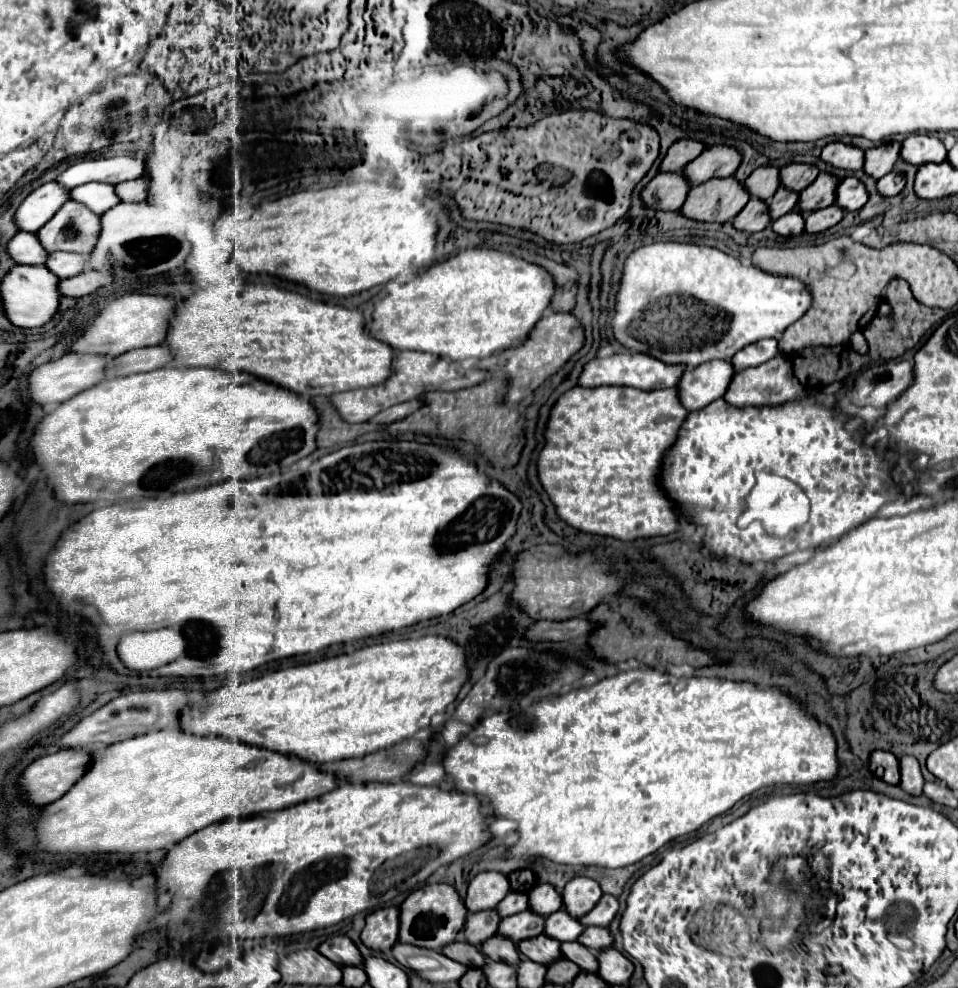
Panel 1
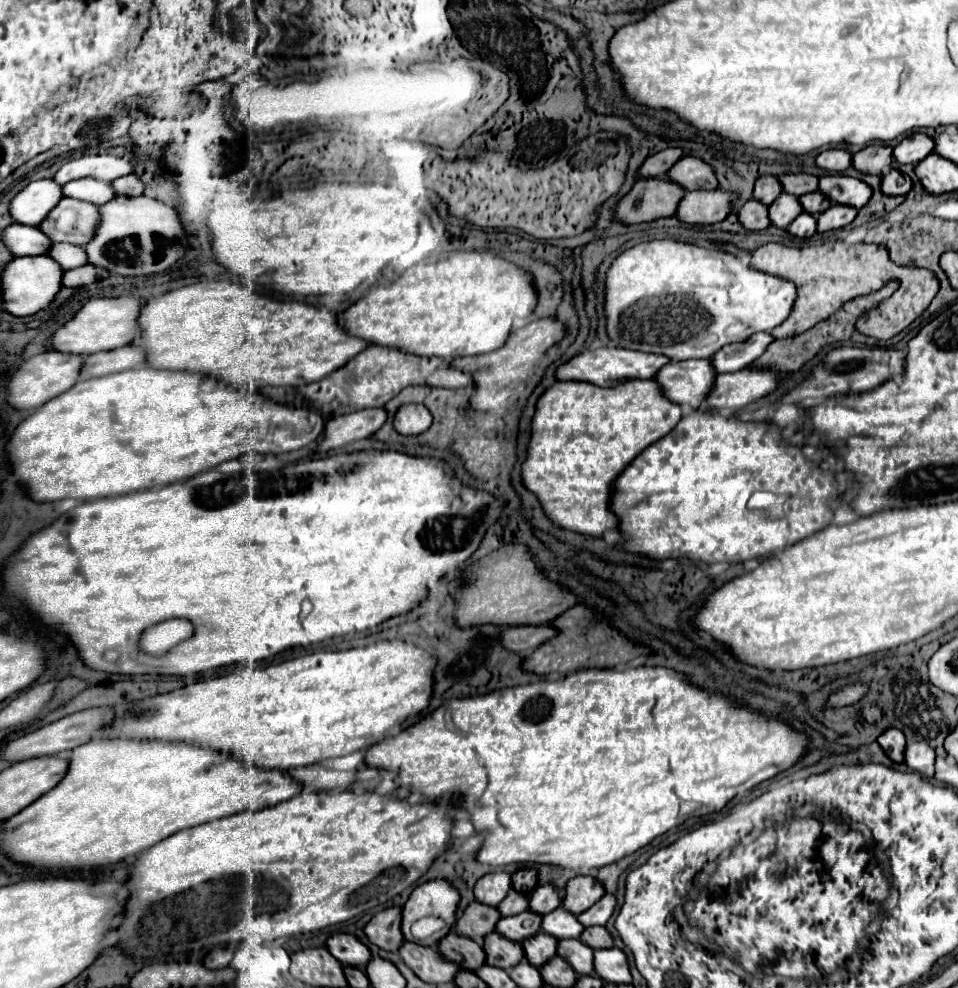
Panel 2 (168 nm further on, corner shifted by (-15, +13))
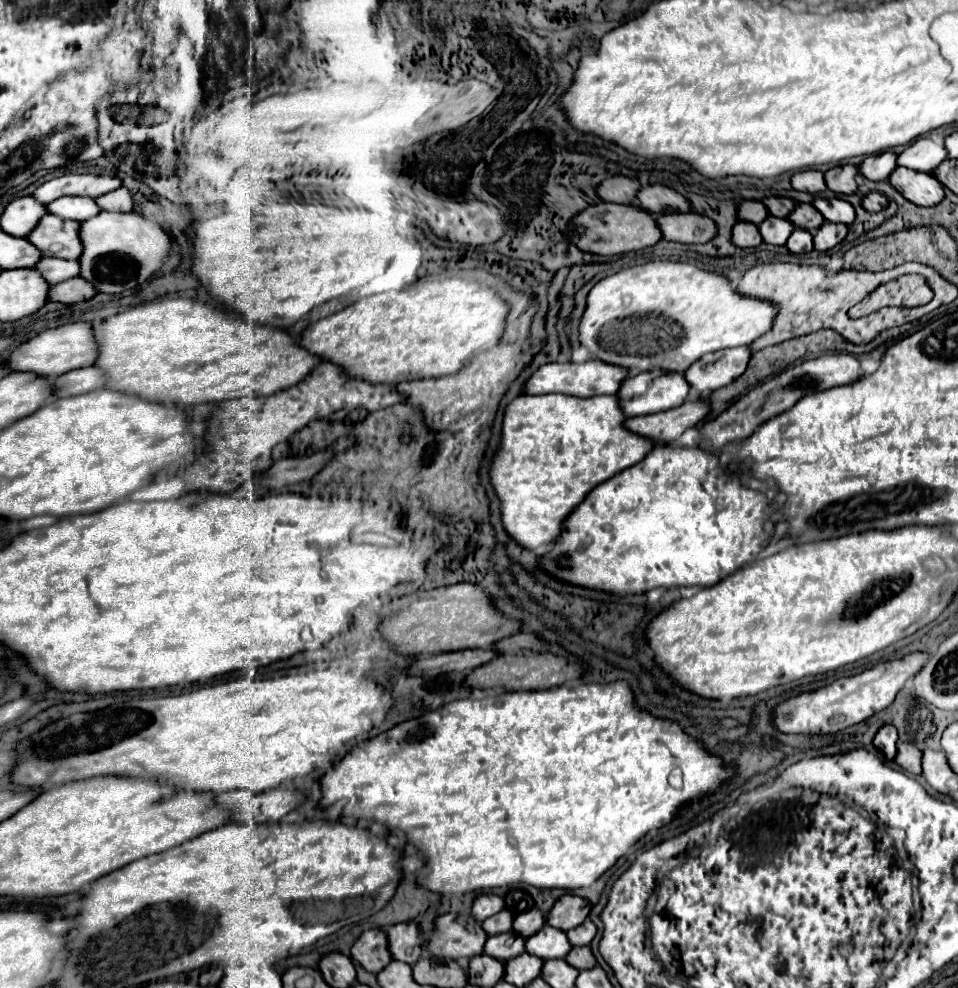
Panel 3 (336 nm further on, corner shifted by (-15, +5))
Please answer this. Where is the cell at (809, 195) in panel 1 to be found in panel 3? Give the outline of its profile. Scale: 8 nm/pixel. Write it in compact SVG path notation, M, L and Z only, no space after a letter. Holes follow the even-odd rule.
M798 203L792 213L788 215L788 221L796 227L796 229L804 229L808 233L816 233L816 229L824 223L824 219L820 217L820 213L816 213L816 209L812 209L812 205L804 205Z

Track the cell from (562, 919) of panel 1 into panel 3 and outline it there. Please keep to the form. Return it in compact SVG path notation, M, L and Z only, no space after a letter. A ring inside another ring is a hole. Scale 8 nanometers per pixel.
M544 925L536 935L532 935L526 941L526 953L534 955L534 957L540 957L544 961L562 959L562 957L566 957L566 953L570 949L572 947L568 945L566 933L558 931L558 929L552 929L550 925Z

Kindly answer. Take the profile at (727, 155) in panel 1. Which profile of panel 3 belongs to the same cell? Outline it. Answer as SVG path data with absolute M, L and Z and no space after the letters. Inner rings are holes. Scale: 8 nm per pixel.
M642 185L636 193L638 207L650 215L660 213L684 213L688 211L688 201L674 189L662 185Z

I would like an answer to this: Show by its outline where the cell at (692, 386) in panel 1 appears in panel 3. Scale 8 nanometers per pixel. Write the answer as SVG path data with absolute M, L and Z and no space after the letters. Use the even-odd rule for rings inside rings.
M638 373L622 381L616 397L626 417L660 413L682 405L690 393L690 385L682 373Z

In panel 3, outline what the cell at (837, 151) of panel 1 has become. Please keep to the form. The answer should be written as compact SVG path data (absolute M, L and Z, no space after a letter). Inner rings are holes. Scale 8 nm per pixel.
M800 171L790 177L792 189L806 191L806 193L822 193L824 191L824 175L820 171Z

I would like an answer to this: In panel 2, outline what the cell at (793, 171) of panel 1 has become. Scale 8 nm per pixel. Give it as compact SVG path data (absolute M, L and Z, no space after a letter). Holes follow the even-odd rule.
M784 173L780 177L780 183L782 183L786 193L798 195L798 197L808 193L808 191L816 191L818 189L818 177L816 175L808 175L808 173L794 173L794 175Z

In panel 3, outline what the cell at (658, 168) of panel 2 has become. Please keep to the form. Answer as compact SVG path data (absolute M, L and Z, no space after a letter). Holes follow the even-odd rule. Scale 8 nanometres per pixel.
M610 177L604 179L596 187L596 195L604 203L618 203L618 205L634 205L636 201L636 191L638 183L632 177Z

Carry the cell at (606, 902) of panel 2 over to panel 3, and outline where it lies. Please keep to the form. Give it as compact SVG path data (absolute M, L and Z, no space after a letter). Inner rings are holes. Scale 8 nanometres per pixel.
M586 919L580 927L570 929L570 931L566 933L566 937L568 937L568 941L570 941L572 947L590 945L590 941L594 939L594 935L596 935L596 927L594 927L594 923L592 923L590 919Z

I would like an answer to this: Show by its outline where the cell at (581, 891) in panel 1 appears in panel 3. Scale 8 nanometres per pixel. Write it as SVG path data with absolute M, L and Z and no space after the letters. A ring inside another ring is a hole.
M562 895L548 913L548 925L560 931L570 931L582 925L588 913L590 913L590 905L584 899L576 895Z

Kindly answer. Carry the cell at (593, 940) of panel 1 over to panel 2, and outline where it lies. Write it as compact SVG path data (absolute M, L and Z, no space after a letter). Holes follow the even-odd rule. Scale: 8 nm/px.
M600 925L584 929L584 933L580 935L580 941L586 941L586 945L592 945L592 949L608 949L614 945L612 933Z

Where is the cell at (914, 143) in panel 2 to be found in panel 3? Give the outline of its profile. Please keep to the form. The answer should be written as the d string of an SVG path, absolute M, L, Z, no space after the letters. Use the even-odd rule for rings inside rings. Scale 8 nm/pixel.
M890 151L870 155L858 165L858 173L870 181L884 181L888 173L892 173L892 169L896 167L896 161L892 161L892 157L896 157L896 153Z

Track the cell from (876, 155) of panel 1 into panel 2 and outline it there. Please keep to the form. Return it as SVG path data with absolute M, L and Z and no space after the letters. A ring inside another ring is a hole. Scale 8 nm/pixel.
M876 143L870 145L858 153L854 153L854 167L872 175L882 175L886 171L886 167L892 165L894 155L892 155L892 147L884 145L884 143Z

